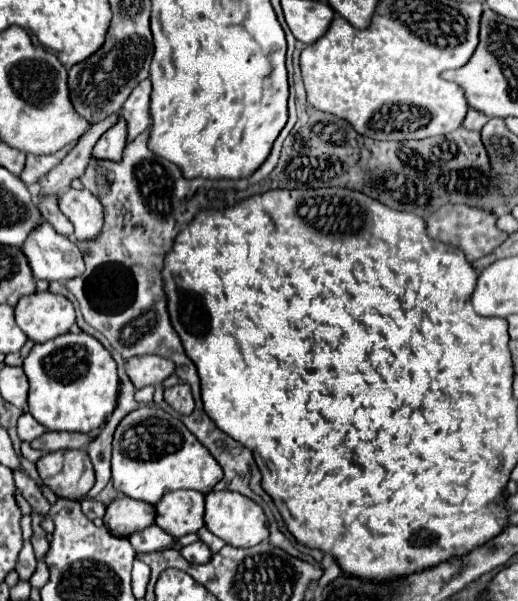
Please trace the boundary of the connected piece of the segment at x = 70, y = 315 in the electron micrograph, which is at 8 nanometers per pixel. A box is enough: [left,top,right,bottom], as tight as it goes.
[16,292,76,342]

